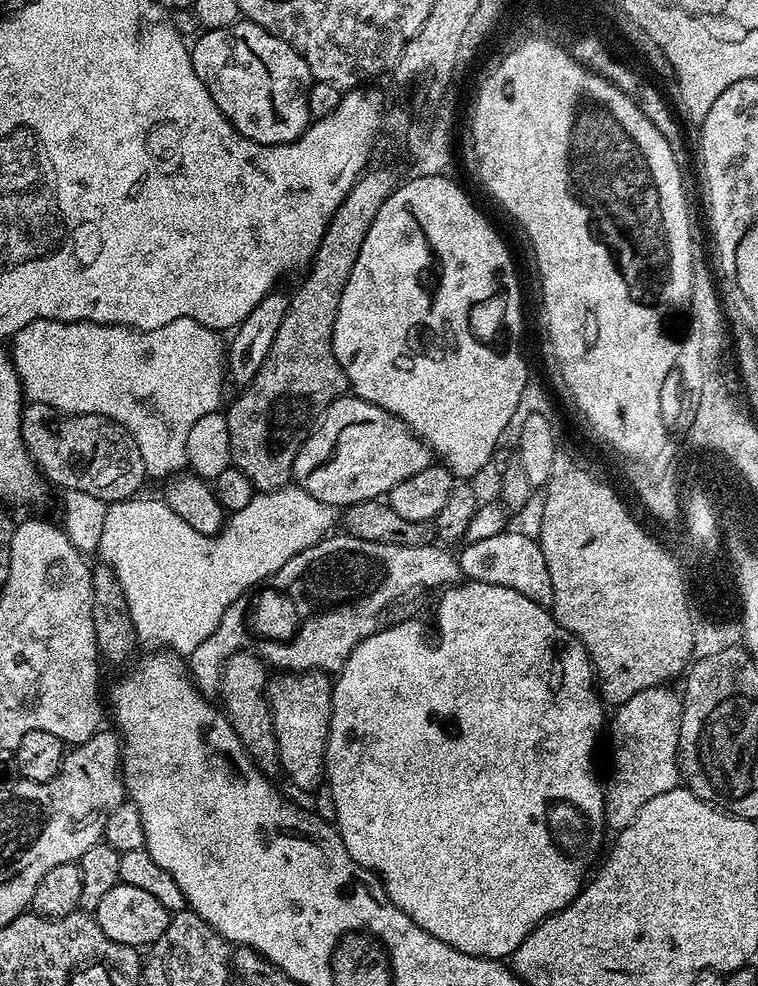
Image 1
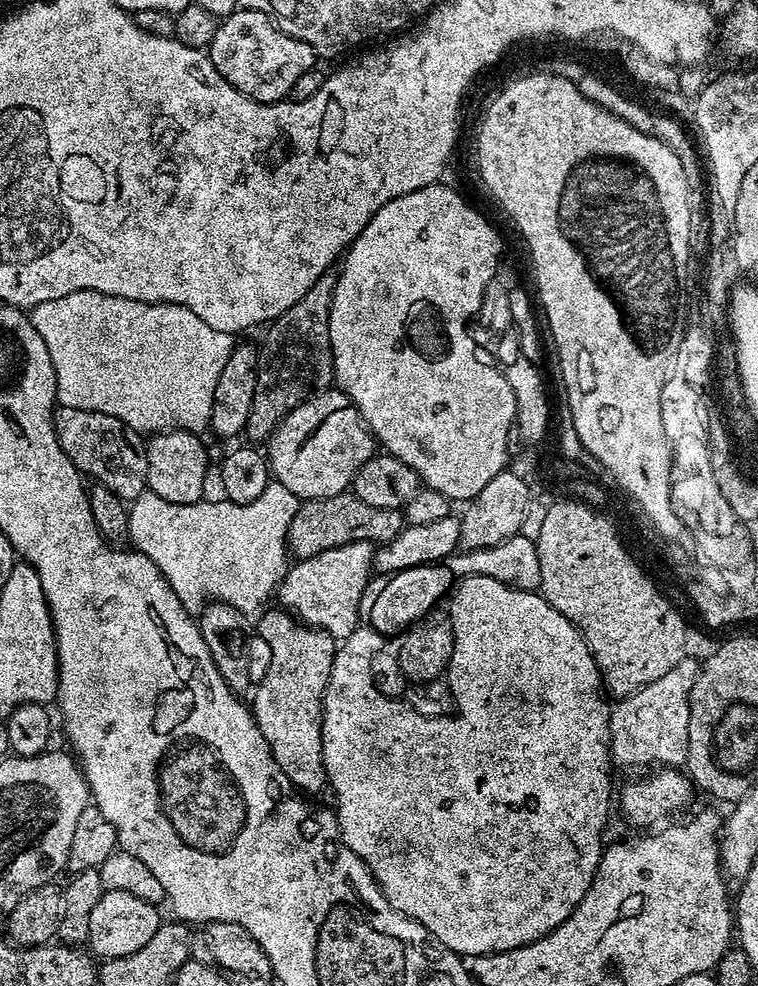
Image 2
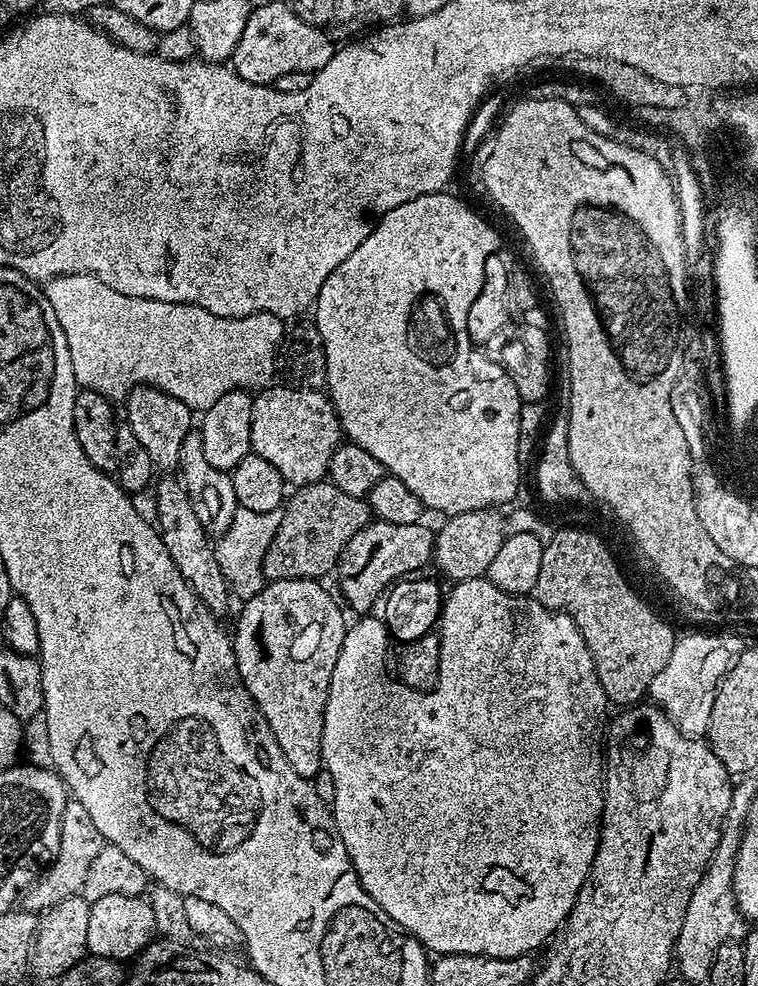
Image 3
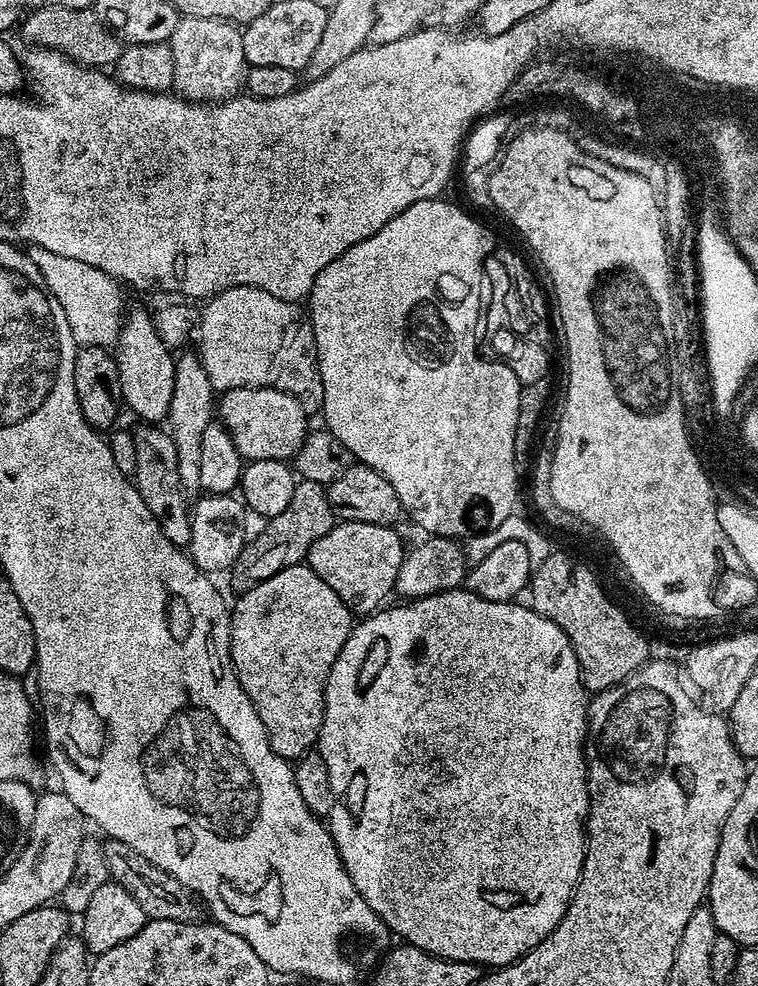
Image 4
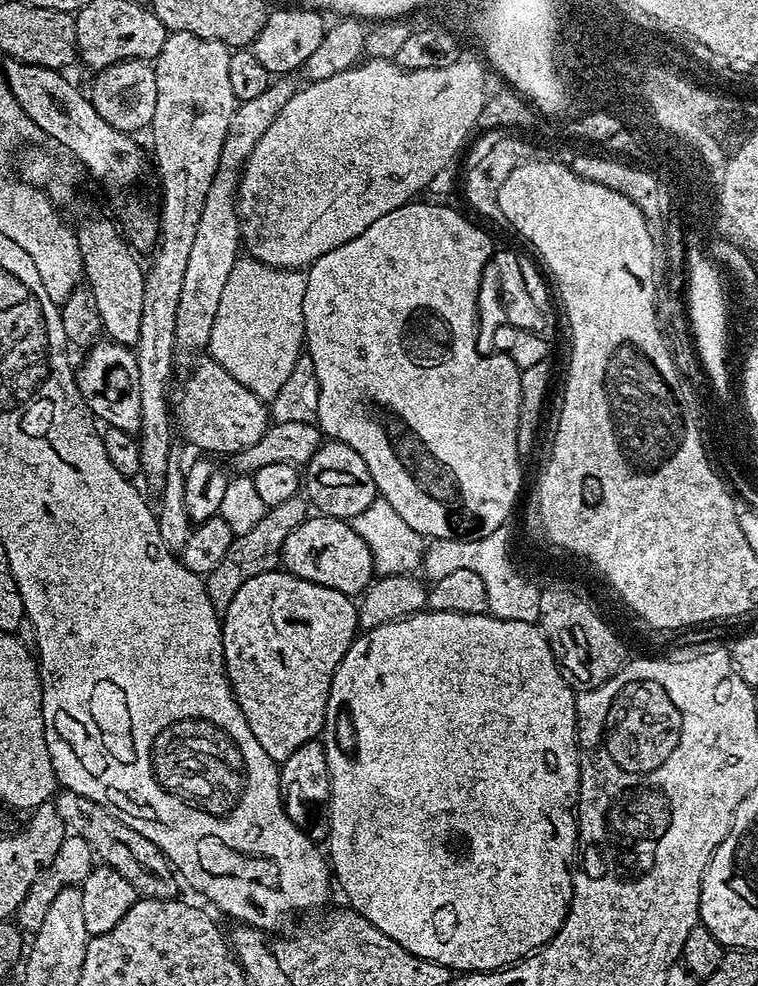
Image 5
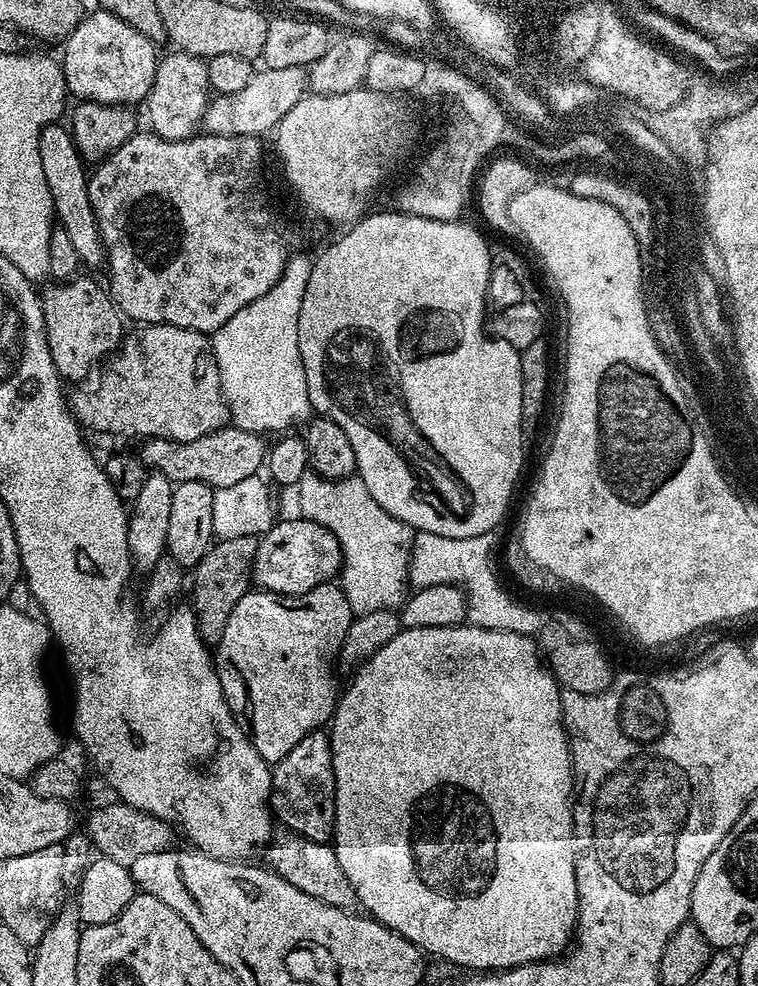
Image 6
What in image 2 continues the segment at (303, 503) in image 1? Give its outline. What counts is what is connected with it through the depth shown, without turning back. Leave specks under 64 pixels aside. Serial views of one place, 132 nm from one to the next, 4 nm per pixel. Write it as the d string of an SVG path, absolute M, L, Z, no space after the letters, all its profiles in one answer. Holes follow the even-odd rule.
M275 480L269 481L268 488L254 502L242 504L219 499L214 502L172 503L146 490L129 507L128 536L134 542L133 547L158 566L188 611L198 612L207 602L219 602L251 614L271 593L275 593L284 579L288 569L288 532L300 501Z

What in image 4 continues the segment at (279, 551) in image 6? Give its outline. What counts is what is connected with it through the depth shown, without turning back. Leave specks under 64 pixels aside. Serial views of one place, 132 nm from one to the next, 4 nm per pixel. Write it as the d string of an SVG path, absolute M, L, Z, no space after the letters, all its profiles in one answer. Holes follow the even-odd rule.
M338 522L330 534L324 534L310 546L306 563L353 614L360 618L370 616L387 601L384 599L388 595L393 595L398 572L402 570L406 543L396 530L387 524Z

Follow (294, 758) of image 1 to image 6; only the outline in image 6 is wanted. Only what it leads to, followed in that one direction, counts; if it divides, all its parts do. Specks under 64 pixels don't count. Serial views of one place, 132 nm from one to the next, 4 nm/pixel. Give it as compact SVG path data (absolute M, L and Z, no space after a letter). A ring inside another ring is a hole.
M332 582L322 586L314 586L314 590L306 590L306 594L298 594L297 596L283 596L263 590L249 590L245 596L238 598L238 606L234 606L234 610L230 610L230 618L226 621L226 630L222 634L219 644L214 648L214 663L218 682L222 682L224 701L228 703L232 713L236 715L240 729L248 735L248 741L254 746L254 750L258 750L260 757L269 766L274 766L282 758L286 758L286 754L290 754L290 750L294 750L294 746L298 746L298 742L302 742L302 738L306 738L306 734L323 729L331 721L338 699L336 676L332 673L332 667L337 667L340 647L344 644L353 619L354 613L343 588Z

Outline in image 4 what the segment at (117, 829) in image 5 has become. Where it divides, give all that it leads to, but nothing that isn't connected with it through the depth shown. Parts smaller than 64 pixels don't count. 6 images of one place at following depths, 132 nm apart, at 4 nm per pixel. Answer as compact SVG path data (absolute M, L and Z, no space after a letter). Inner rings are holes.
M108 838L103 841L102 845L109 877L115 883L121 884L130 894L134 894L134 902L138 902L138 906L142 906L148 920L169 920L187 924L201 923L201 905L198 903L197 897L188 891L186 885L178 882L178 878L171 876L165 868L154 866L154 862L142 858L142 854L138 854L130 846L126 846L126 842Z

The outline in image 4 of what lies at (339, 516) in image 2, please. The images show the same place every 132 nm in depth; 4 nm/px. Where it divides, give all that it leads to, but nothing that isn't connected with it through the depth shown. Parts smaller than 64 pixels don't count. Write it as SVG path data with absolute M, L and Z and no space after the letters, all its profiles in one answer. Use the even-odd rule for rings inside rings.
M300 480L294 490L294 498L282 514L271 517L265 529L258 537L247 541L241 551L240 557L230 569L232 584L237 593L253 588L258 582L278 574L278 570L286 570L295 564L305 563L308 559L310 546L318 542L324 534L338 523L338 517L333 512L328 501L328 489L325 485L309 480Z

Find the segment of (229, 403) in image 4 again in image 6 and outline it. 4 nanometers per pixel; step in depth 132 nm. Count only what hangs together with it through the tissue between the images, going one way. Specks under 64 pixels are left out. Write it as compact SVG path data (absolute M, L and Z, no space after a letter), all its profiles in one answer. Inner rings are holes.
M149 324L141 327L140 332L125 335L121 345L107 357L106 365L108 369L101 374L100 380L95 378L81 383L76 393L71 393L70 407L73 416L76 417L81 429L92 432L109 432L112 436L140 436L139 438L166 438L167 440L177 440L178 442L194 442L194 438L202 438L211 432L217 432L219 428L225 427L229 423L228 404L224 400L224 391L220 385L220 375L216 365L216 356L212 352L212 345L209 337L202 332L195 332L182 326L170 326L169 324Z

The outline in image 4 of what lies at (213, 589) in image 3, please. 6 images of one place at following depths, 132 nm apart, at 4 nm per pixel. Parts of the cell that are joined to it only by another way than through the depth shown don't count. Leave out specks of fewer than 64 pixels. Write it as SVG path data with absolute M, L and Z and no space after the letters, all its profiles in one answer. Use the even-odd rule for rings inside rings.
M140 426L132 437L136 443L136 470L134 483L142 502L160 523L162 534L178 546L186 546L191 541L190 500L185 495L178 474L178 450L172 440L172 433L160 426Z

